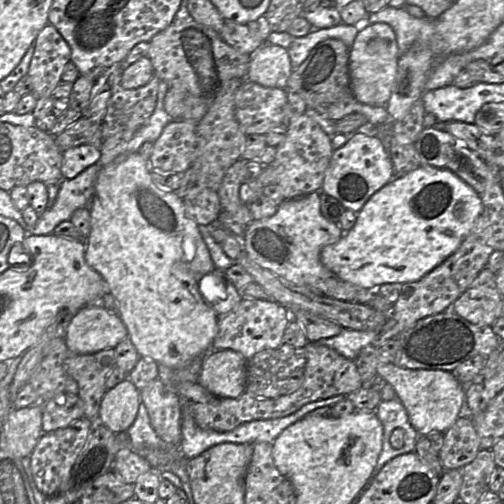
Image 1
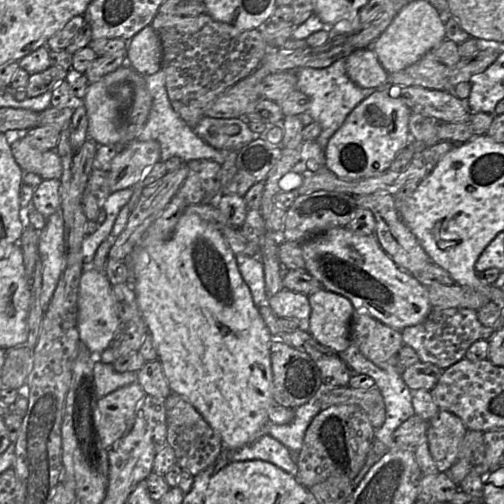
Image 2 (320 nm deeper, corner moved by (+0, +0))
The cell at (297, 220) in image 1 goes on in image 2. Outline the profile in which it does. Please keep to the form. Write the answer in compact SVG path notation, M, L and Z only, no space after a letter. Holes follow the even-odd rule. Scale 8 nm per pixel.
M332 228L320 236L302 243L305 270L316 278L323 289L349 299L356 311L366 312L387 326L402 331L423 322L433 307L429 301L428 288L412 274L398 267L382 249L375 235L362 236L349 228Z

